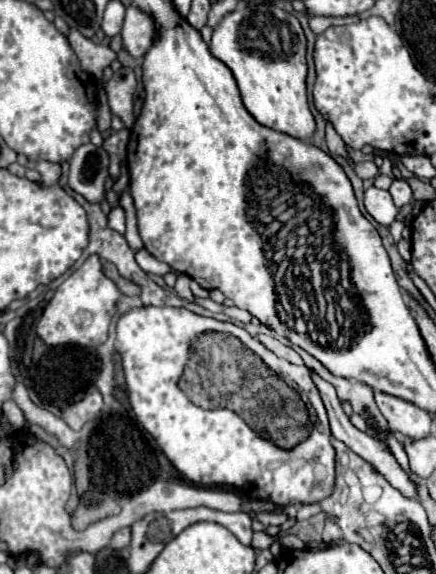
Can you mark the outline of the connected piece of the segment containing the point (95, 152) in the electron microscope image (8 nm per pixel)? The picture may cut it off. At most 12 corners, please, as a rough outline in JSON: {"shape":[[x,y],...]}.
{"shape":[[83,144],[69,160],[69,186],[105,200],[109,154]]}

